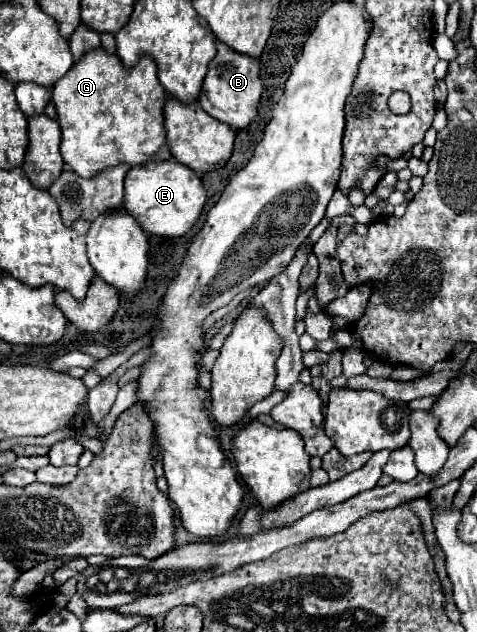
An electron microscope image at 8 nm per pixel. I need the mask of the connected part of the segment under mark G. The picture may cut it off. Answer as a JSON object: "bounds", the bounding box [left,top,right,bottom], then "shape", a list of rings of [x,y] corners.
{"bounds":[51,47,171,177],"shape":[[[103,47],[87,51],[51,91],[57,121],[63,131],[61,155],[67,167],[81,177],[93,177],[111,165],[129,163],[133,167],[151,159],[157,161],[161,147],[163,157],[159,159],[169,159],[171,153],[165,145],[163,129],[165,97],[165,89],[157,79],[157,65],[149,55],[141,57],[129,69],[115,53]]]}

